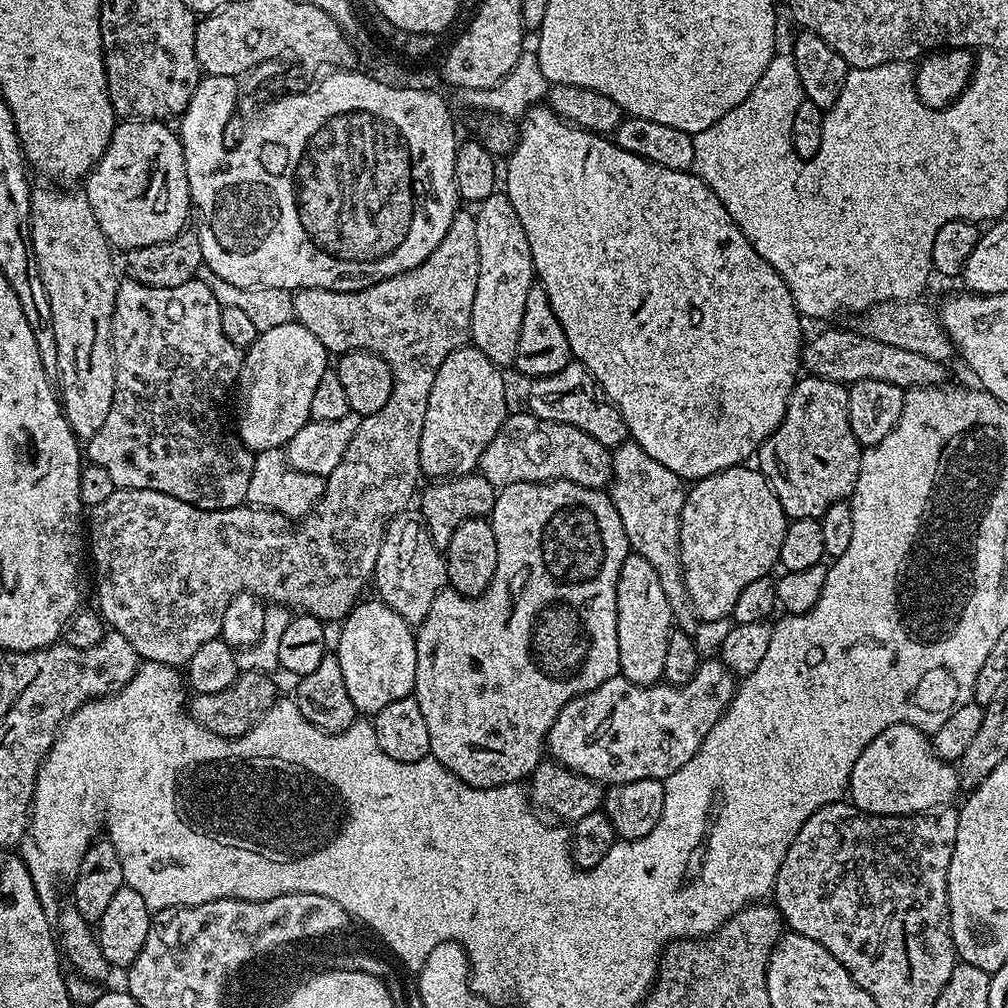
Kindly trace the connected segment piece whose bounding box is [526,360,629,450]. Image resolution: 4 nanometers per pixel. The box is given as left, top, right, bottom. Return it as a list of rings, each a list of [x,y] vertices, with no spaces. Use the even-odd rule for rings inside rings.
[[[573,360],[562,370],[558,370],[558,374],[537,376],[529,384],[532,385],[528,388],[526,408],[539,419],[576,426],[609,450],[623,444],[629,437],[620,412],[613,407],[611,401],[601,399],[596,381],[581,362]]]

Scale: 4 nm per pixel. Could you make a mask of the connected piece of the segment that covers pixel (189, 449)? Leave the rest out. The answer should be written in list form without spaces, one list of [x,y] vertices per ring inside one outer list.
[[[133,278],[121,279],[116,286],[116,301],[114,302],[114,314],[112,315],[112,353],[114,354],[114,366],[116,367],[116,381],[114,382],[114,402],[110,402],[110,414],[98,434],[94,434],[92,440],[87,441],[86,456],[89,461],[103,468],[114,478],[117,489],[137,488],[138,490],[154,490],[162,494],[170,494],[182,502],[192,504],[196,508],[205,508],[208,512],[222,512],[226,508],[241,507],[247,501],[250,490],[250,478],[254,470],[256,457],[240,441],[239,435],[224,432],[224,420],[220,417],[220,403],[228,391],[233,391],[234,385],[240,379],[244,352],[226,334],[222,334],[222,314],[218,298],[212,293],[212,285],[205,284],[199,278],[192,279],[180,286],[159,288],[146,285]]]

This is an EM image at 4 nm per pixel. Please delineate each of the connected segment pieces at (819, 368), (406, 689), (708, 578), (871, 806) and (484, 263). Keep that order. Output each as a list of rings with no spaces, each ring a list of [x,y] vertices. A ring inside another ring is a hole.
[[[828,328],[820,332],[812,341],[805,343],[802,348],[802,368],[809,376],[826,378],[845,386],[857,384],[859,380],[877,380],[890,382],[905,390],[913,388],[939,388],[945,383],[948,372],[943,363],[934,358],[922,358],[922,354],[914,354],[910,350],[901,350],[899,346],[886,346],[886,342],[878,342],[869,336],[860,335],[859,331],[847,332],[844,328]]]
[[[371,599],[357,603],[356,607],[344,617],[339,625],[340,637],[337,640],[335,637],[334,640],[334,655],[338,658],[338,666],[342,666],[346,694],[350,694],[350,702],[354,702],[357,713],[360,714],[380,712],[386,706],[390,706],[390,702],[398,702],[413,695],[416,687],[416,638],[413,625],[398,618],[398,614],[394,614],[394,610],[390,610],[390,606],[386,606],[383,600]]]
[[[752,466],[727,468],[721,472],[715,472],[709,476],[703,476],[687,489],[684,497],[682,518],[680,519],[680,561],[682,562],[682,570],[684,571],[686,590],[690,594],[690,602],[694,606],[697,617],[699,617],[701,621],[724,619],[727,621],[734,610],[734,602],[738,602],[738,594],[742,594],[742,590],[746,586],[750,586],[750,582],[758,582],[758,578],[769,575],[769,573],[773,571],[771,568],[773,567],[775,569],[780,559],[782,538],[786,534],[790,521],[788,517],[784,515],[782,502],[778,502],[778,498],[774,494],[774,490],[769,486],[767,478],[755,467],[748,467]]]
[[[895,724],[882,730],[882,734],[878,734],[878,738],[874,738],[866,750],[862,750],[858,762],[854,762],[847,795],[856,807],[875,816],[914,816],[917,812],[931,812],[951,805],[956,792],[960,791],[959,771],[932,749],[931,739],[919,728]]]
[[[497,190],[478,205],[474,212],[478,230],[478,290],[474,290],[471,343],[498,366],[511,365],[518,350],[518,330],[522,330],[522,310],[526,310],[526,294],[534,286],[530,242],[522,230],[522,218],[514,210],[510,198]]]

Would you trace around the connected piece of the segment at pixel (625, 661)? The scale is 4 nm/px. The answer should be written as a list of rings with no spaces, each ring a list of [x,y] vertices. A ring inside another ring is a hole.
[[[630,554],[626,562],[622,562],[616,587],[616,617],[620,675],[635,684],[661,683],[666,666],[666,642],[674,631],[674,621],[666,593],[658,582],[658,574],[646,558]]]

